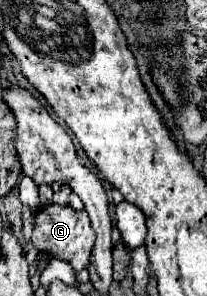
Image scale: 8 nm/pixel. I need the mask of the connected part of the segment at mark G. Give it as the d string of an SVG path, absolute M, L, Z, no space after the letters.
M60 204L44 206L44 212L40 212L40 218L36 220L36 228L32 236L32 244L38 250L48 250L54 258L70 262L76 272L82 268L88 268L94 242L96 242L96 234L92 230L88 214L84 210L78 212L78 210L72 210L70 206L60 206Z

